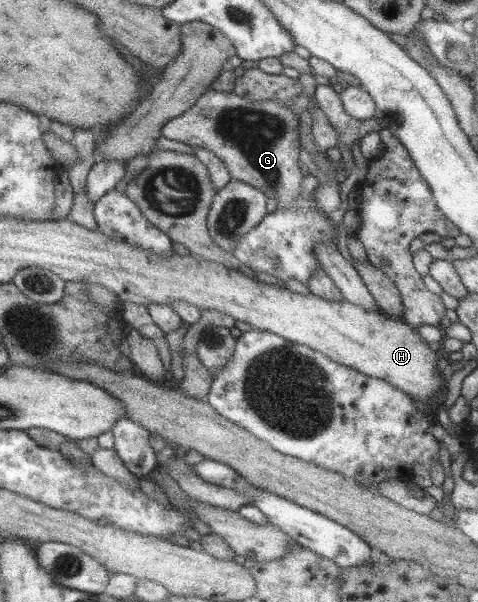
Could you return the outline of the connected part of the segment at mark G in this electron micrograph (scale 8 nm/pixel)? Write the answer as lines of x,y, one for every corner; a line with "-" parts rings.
209,88
183,114
167,120
161,135
213,152
232,179
258,188
267,198
274,198
277,207
287,208
301,197
303,176
297,167
299,123
297,113
277,101
253,102
237,96
233,90

